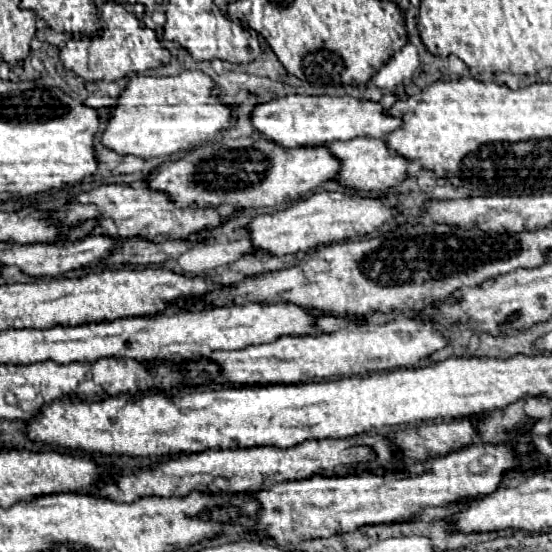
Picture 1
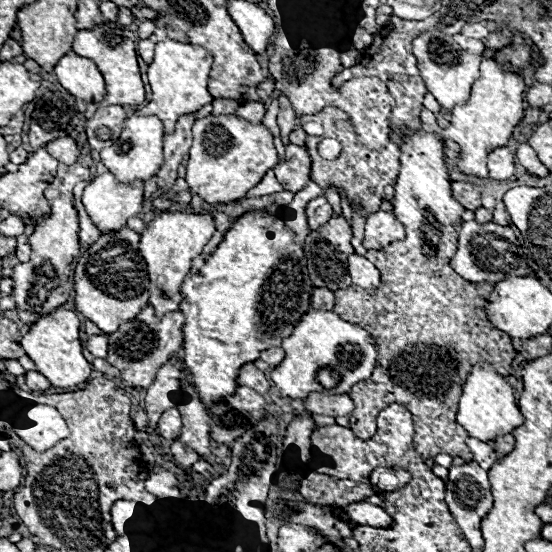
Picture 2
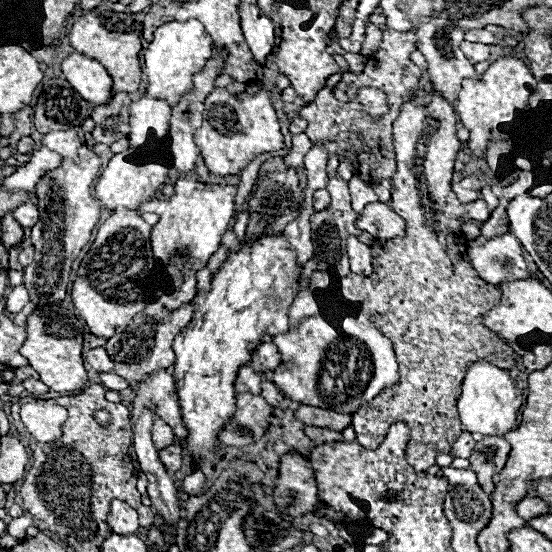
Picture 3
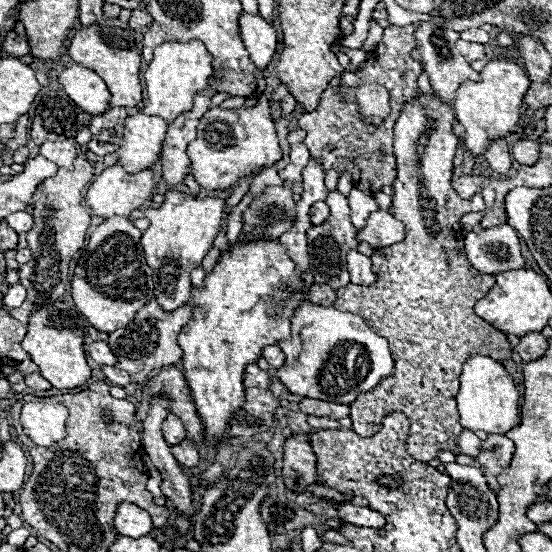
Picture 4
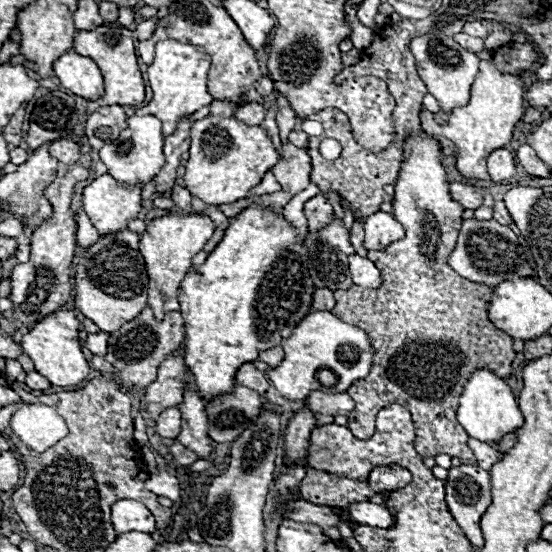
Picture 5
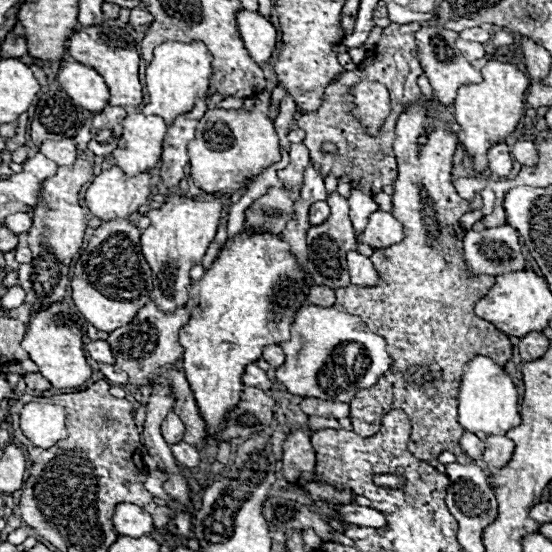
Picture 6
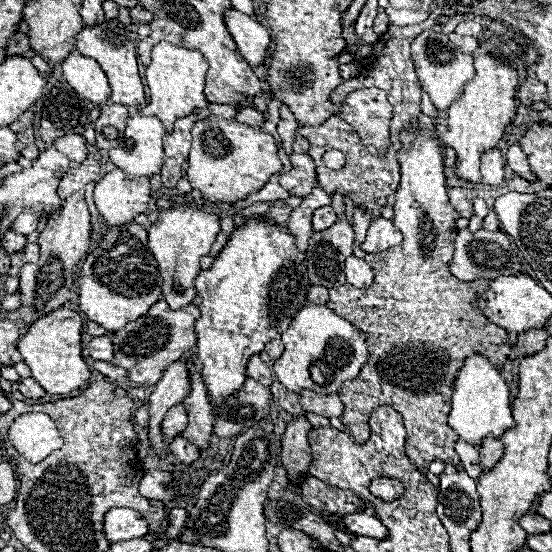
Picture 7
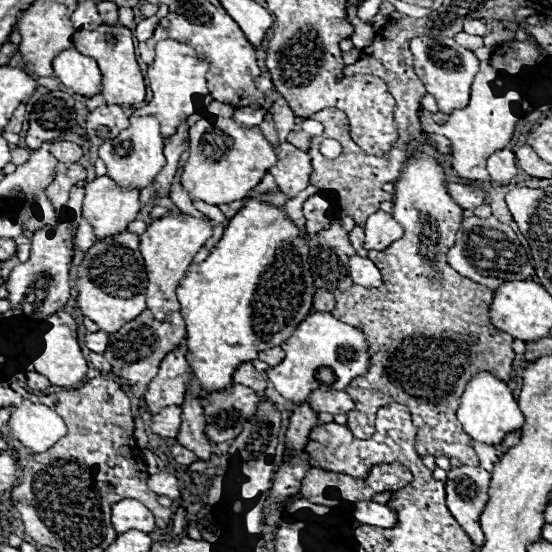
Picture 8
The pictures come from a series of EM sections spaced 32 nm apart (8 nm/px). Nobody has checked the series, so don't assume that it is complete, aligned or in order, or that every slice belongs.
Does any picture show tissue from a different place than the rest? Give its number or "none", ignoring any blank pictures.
1

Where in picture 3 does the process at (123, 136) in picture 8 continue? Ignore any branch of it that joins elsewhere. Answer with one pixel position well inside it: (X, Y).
(150, 118)

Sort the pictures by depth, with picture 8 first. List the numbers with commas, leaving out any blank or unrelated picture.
8, 5, 2, 7, 6, 4, 3

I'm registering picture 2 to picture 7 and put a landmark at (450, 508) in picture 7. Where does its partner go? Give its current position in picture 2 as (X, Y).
(460, 497)

